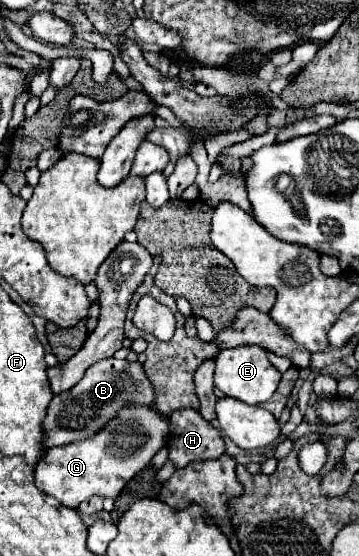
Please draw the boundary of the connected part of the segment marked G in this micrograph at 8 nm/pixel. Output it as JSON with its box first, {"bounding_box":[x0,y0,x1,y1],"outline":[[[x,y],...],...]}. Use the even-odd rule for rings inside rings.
{"bounding_box":[34,407,168,509],"outline":[[[126,407],[120,411],[120,421],[108,423],[98,435],[86,441],[48,449],[34,469],[36,487],[72,509],[78,509],[78,505],[92,495],[118,497],[122,487],[138,471],[150,465],[150,459],[166,443],[166,435],[168,423],[162,421],[162,417],[152,407]]]}

